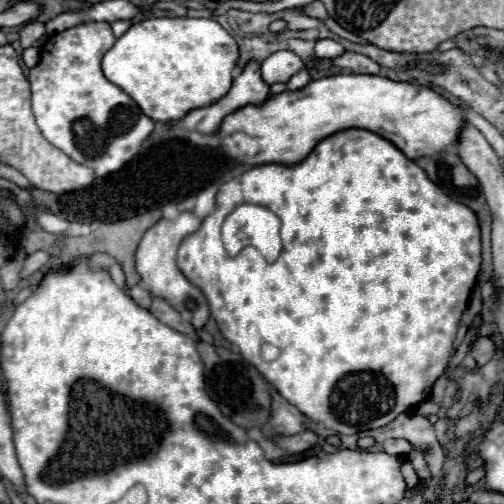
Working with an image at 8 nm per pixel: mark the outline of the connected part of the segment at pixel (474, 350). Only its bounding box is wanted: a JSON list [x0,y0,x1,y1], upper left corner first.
[471,337,495,365]

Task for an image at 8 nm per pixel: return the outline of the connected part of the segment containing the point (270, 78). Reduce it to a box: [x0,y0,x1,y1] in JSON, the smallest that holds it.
[261,51,305,85]

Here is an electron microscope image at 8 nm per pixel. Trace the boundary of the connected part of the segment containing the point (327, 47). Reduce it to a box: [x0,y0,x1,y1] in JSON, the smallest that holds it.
[315,39,345,59]

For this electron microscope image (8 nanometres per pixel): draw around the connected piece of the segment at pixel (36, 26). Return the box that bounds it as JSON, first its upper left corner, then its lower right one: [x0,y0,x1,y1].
[21,21,45,49]

